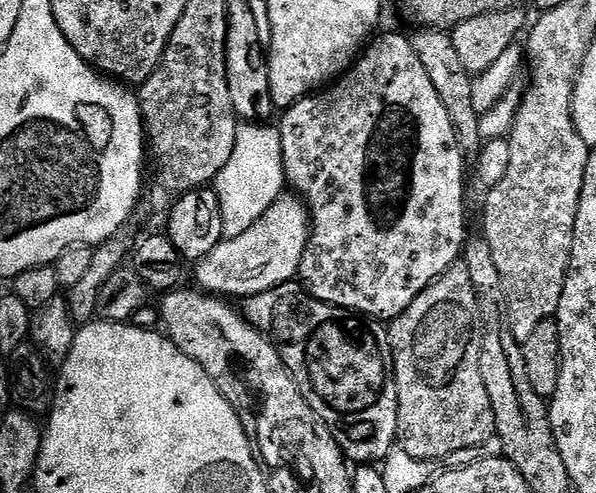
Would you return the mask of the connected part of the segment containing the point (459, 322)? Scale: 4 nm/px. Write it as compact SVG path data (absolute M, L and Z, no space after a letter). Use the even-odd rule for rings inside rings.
M463 264L448 268L401 312L389 322L389 350L395 354L393 386L399 391L395 398L399 415L395 423L397 446L419 461L446 460L453 452L482 446L495 429L494 408L490 393L482 384L478 304L469 269Z

